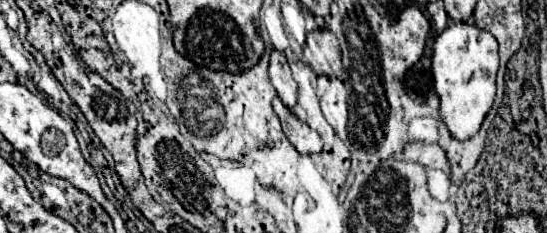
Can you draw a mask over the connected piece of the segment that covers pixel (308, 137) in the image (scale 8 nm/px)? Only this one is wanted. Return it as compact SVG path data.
M279 97L273 99L273 109L277 113L277 117L281 119L283 125L283 133L289 139L289 143L301 153L301 155L313 155L323 151L323 143L321 137L317 135L317 131L313 131L307 123L299 121L283 103Z

